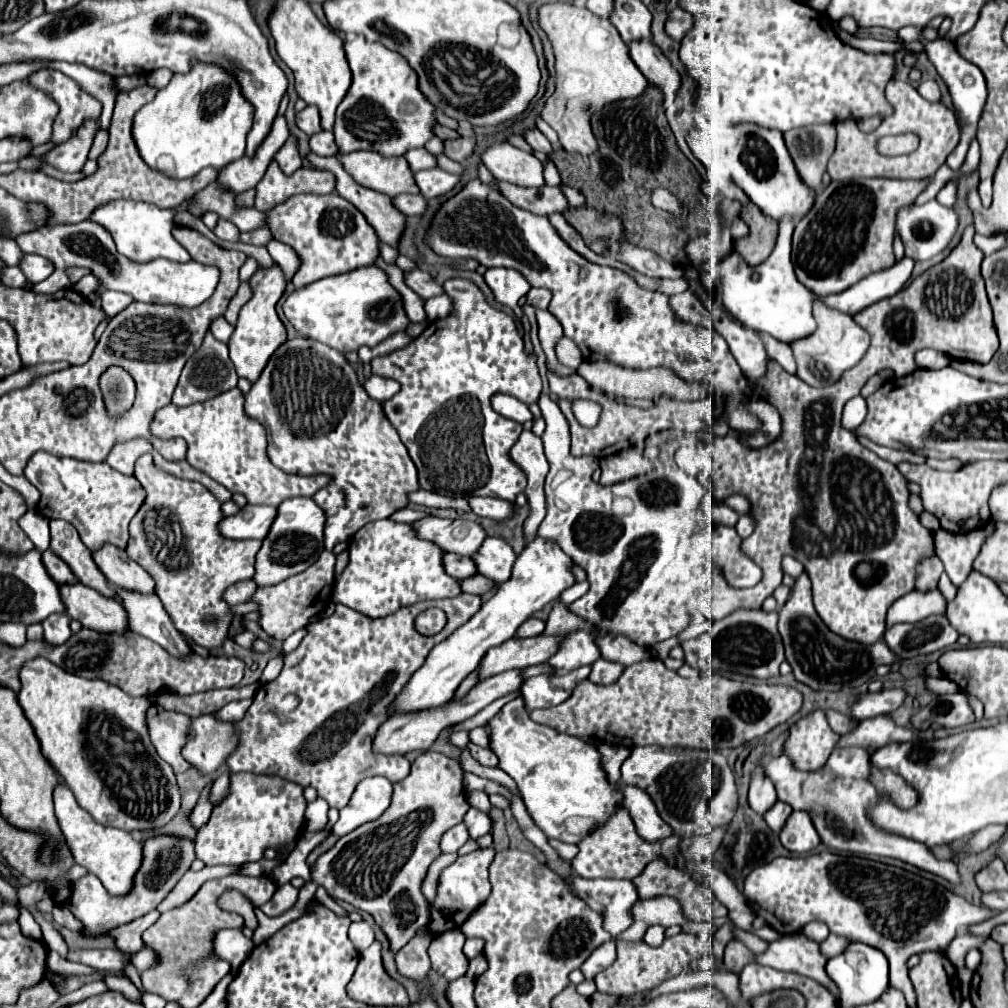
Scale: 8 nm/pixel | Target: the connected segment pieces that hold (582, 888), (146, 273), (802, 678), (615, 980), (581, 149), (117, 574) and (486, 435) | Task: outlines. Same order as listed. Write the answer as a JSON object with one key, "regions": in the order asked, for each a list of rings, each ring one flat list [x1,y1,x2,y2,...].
{"regions":[[[572,874,570,878,564,878,564,884,572,894,582,898,588,908,604,918,604,930,612,936,618,936,634,924,630,910,638,902,638,892,630,880,590,880]],[[92,220,66,224,66,226,42,226,38,230,24,232,24,234,42,234,42,246,44,246,42,254,48,260,52,260,56,266,52,276,33,285,32,290,42,294,54,294,66,288,68,278,64,270,68,266,84,266,84,268,90,268,102,280,102,286,98,290,120,290,130,294,138,302,196,308,214,294,220,280,220,270,216,266,206,266,200,262,186,262,186,264,166,262,166,260,154,260,148,264,130,262,128,258,122,258,116,252,110,232]],[[802,574,784,604,784,608,778,612,778,630,784,640,786,648,786,660,792,666,792,672,798,682,808,684,812,690,856,690,858,686,870,682,876,676,876,668,880,664,892,664,894,654,884,642,874,642,874,644,860,644,846,640,838,634,834,634,818,616,812,604,812,594,810,594,810,580,806,574]],[[686,932,666,938,658,948,652,948,646,942,618,942,616,962,598,974,598,992,626,998,646,990,654,990,664,980,686,972,692,962,696,962,702,956,708,956,710,952,712,952,712,946,700,942,696,936]],[[550,2,540,6,538,22,548,34,556,56,556,92,548,98,542,118,556,130,560,146,566,152,590,158,598,150,590,126,592,116,606,104,642,96,648,88,646,78,634,66,628,46,610,20,598,18,574,4]],[[106,544,92,556,110,586,140,594,154,594,154,578,140,564,130,560,124,550]],[[450,278,444,290,452,300,452,312,446,318,432,320,424,332,410,342,410,346,394,354,374,358,370,362,372,374,400,382,400,392,382,404,388,420,398,430,400,440,418,470,418,484,422,490,444,496,498,496,514,502,516,494,526,488,526,474,510,458,510,448,522,434,522,424,494,412,490,398,494,394,510,394,524,404,538,404,542,380,538,376,536,358,524,354,524,340,510,316,494,310,482,290,466,278]]]}

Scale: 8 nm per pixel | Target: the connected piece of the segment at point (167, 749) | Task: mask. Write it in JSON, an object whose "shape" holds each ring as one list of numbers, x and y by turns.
{"shape":[[158,704,146,710,146,726,150,740,162,760,166,760,174,772,184,772,190,766,184,762,180,750,186,744,186,726,190,718,180,712,168,712]]}

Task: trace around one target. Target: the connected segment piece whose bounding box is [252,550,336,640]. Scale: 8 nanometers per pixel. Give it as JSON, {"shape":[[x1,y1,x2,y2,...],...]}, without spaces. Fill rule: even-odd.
{"shape":[[324,550,318,558,318,562,314,562,314,566,310,566,308,570,276,584,270,588,258,588,254,598,258,604,262,604,260,608,260,624,262,628,274,636,276,640,286,640,292,632,296,632,298,628,304,628,308,624,310,616,320,614,320,610,330,602,332,598,332,588,334,588,334,562,336,556,328,550]]}

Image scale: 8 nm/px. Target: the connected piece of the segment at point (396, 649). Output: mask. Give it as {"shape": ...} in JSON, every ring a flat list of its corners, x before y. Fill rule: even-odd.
{"shape":[[460,594,458,598,418,602,384,618,370,618,344,604,336,604,336,614,308,624,308,634,304,636,302,644,284,656,284,668,280,676,258,688,252,706,238,724,242,746,238,746,232,758,228,758,230,772,270,774,296,782,304,788,312,786,318,790,320,798,338,810,350,802,358,782,364,778,376,774,382,774,390,782,406,778,410,772,410,762,404,756,380,756,370,752,370,738,374,736,374,728,386,720,386,706,390,704,390,698,402,690,410,672,414,672,416,666,422,666,428,650,448,638,458,626,468,622,478,612,480,604,480,596],[428,608,440,608,448,618,446,626,434,636,422,636,414,628,414,618]]}

